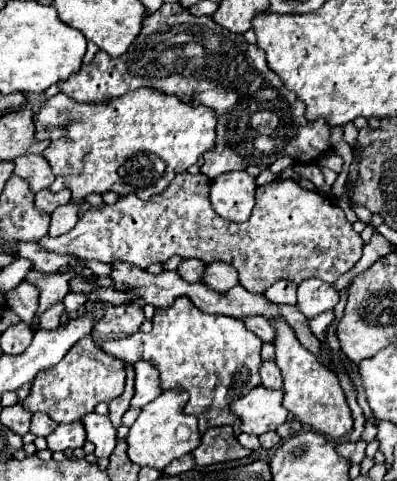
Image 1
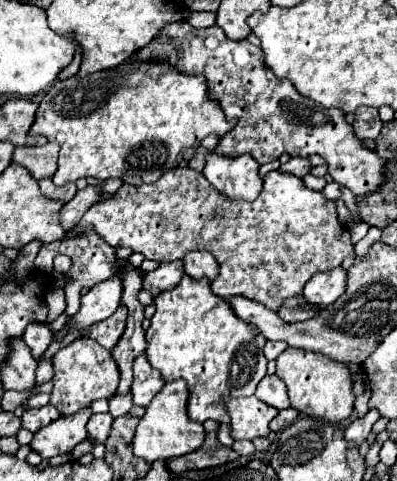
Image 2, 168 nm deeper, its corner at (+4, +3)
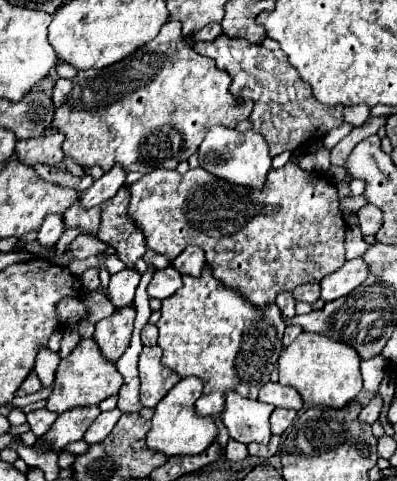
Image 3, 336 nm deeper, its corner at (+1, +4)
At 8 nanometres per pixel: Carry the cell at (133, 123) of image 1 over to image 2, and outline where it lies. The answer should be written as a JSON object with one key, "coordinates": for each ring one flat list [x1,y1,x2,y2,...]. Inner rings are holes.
{"coordinates":[[126,61,114,69,108,69,108,71,98,71,94,75,88,75,88,77,72,77,72,79,66,79,66,81,54,81,52,89,44,95,42,103,40,103,40,109,36,113,36,121,30,129,30,135,46,135,48,141,56,141,60,143,60,159,58,159,58,171,56,175,52,177,54,185,64,185,68,181,78,181,80,177,88,179,88,177,94,177,94,179,100,179,100,181,106,181,106,179,112,179,112,177,120,177,124,183,134,183,134,185,142,185,142,183,152,183,156,181,164,171,168,169,174,169,182,163,182,155,188,147,192,147,194,143,200,143,206,135,210,133,218,133,218,135,226,135,234,125,226,119,222,107,218,101,214,101,210,95,208,95,208,83,206,83,206,77,204,75,184,75,180,73,176,67,172,67,170,63,146,63,146,61]]}

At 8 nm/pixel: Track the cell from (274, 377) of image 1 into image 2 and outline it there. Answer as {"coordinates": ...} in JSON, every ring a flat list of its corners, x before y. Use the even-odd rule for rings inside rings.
{"coordinates":[[266,375,258,387,256,387,256,397,276,409,286,409,290,407,288,401,288,393,286,393,286,385,284,381,280,381,276,375]]}

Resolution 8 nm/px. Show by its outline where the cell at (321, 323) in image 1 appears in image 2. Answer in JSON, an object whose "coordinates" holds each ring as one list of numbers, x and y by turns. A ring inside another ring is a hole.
{"coordinates":[[176,167,166,171,154,183,140,187,124,183,114,197,92,205,70,235,80,233,86,227,96,229,96,233,104,237,110,247,130,247,132,251,158,263,182,259,184,253,192,249,210,251,218,261,218,275,210,285,218,297,230,299,240,295,258,301,272,311,278,311,286,297,300,295,312,275,340,267,344,257,354,249,348,229,342,227,336,217,336,203,328,201,322,193,308,189,296,175,280,171,270,171,264,177,264,189,258,199,244,203,224,199,224,195,220,195,202,173,190,167]]}

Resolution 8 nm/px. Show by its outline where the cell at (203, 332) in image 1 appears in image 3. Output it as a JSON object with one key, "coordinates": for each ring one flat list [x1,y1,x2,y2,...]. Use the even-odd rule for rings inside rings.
{"coordinates":[[205,266,199,278,183,276,183,286,169,298,163,300,161,320,157,322,159,328,159,348,163,350,161,362,177,372,179,376,197,376,203,380,203,396,197,400,195,408,199,416,219,416,225,408,225,394,229,390,237,390,243,396,255,398,259,386,269,382,269,374,277,364,281,352,281,338,285,330,285,320,275,304,265,308,253,308,233,290,221,286,213,276,211,268]]}

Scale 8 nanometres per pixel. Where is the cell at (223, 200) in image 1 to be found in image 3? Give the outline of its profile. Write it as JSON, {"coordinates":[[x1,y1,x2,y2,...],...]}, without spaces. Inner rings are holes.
{"coordinates":[[215,126,207,132,205,140,199,146,199,166,231,184,247,186,247,188,263,188,267,172,271,170,271,156,267,142,261,134,253,130,239,134,231,128]]}

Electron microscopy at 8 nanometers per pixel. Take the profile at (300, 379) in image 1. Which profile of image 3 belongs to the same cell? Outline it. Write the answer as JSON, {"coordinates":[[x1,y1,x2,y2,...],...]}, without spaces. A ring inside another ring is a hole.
{"coordinates":[[301,332,289,348,281,354,277,362,279,382,287,386,295,386,301,394,305,406,327,406,327,408,343,408,351,404,361,392,363,380,359,372,359,354,347,344,339,344,327,336]]}

